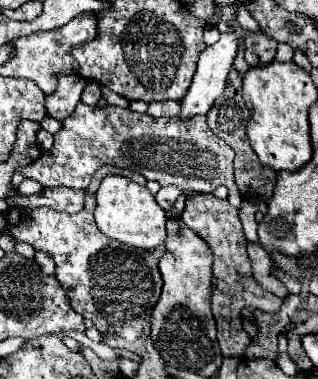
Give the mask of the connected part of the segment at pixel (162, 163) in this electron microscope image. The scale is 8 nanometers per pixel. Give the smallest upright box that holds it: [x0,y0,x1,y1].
[16,103,242,207]

